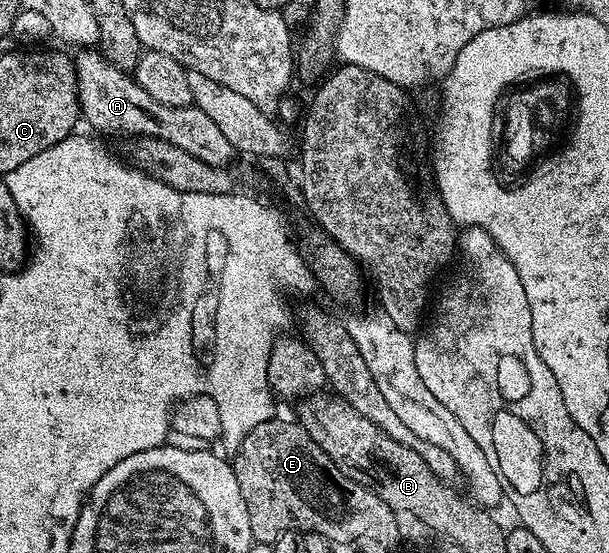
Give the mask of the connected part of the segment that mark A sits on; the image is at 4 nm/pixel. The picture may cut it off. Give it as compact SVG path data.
M79 50L74 53L75 77L77 78L77 86L79 91L79 110L82 119L87 119L87 124L91 128L96 128L99 132L120 132L123 136L131 136L130 138L148 136L149 138L157 138L165 142L173 142L173 146L181 146L181 150L193 154L193 158L201 158L201 162L209 162L209 166L221 166L227 168L230 160L237 156L235 147L229 142L229 138L225 138L225 134L221 134L221 130L211 119L205 115L205 110L197 107L182 108L181 106L165 106L161 102L157 102L153 98L149 98L149 94L145 94L145 90L141 90L141 86L135 81L134 75L128 74L124 69L113 66L103 53L98 50Z

